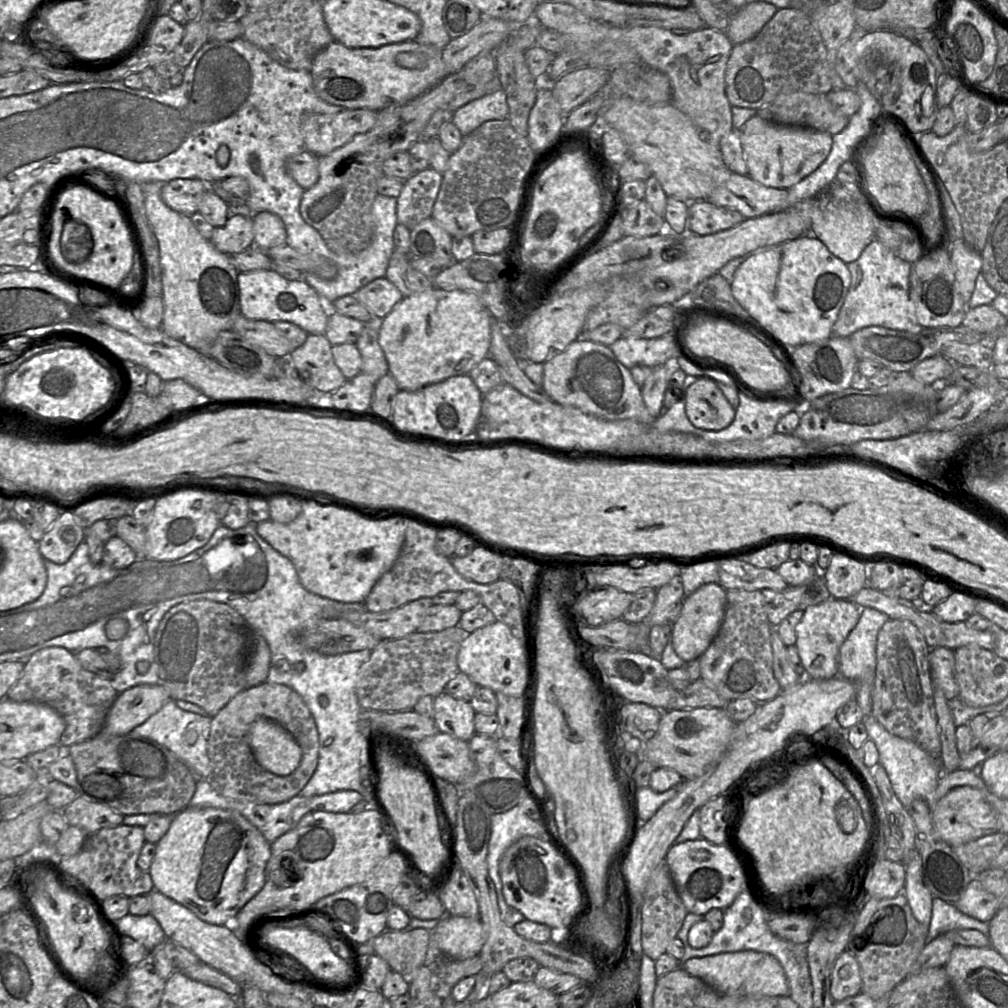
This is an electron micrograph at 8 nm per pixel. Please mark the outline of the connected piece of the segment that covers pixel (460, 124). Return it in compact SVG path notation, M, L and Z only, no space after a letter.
M501 88L458 108L453 114L452 123L458 127L464 137L484 122L503 120L508 118L508 115L506 93Z

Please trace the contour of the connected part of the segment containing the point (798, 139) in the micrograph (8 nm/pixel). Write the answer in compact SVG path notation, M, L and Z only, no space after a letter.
M756 114L742 126L741 143L748 176L766 187L787 190L826 160L832 148L833 135L803 126L777 124Z

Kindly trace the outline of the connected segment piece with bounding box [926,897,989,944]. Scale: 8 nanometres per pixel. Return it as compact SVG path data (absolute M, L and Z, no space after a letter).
M933 897L926 944L934 940L938 935L955 929L975 929L989 936L988 922L970 917L959 911L953 903Z

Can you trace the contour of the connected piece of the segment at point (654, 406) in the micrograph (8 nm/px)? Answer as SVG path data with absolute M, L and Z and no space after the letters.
M670 363L652 368L651 374L641 387L643 401L653 418L658 418L662 414L664 393L672 374L672 367L674 365Z

